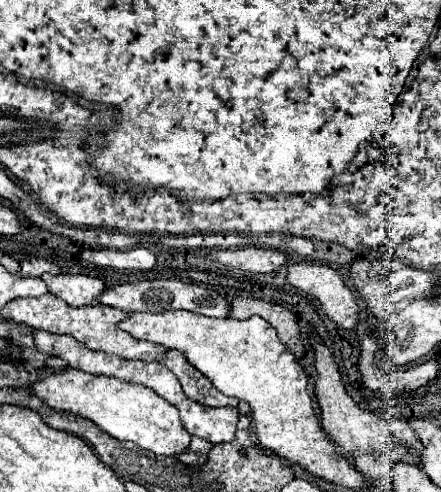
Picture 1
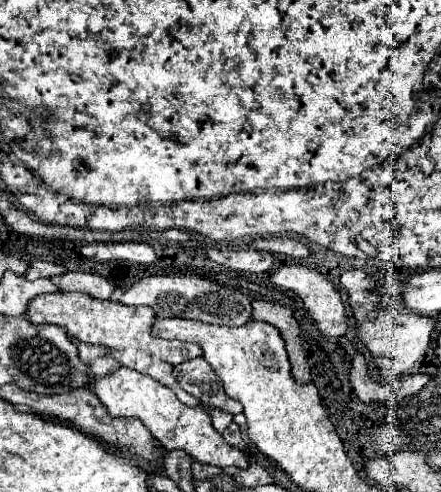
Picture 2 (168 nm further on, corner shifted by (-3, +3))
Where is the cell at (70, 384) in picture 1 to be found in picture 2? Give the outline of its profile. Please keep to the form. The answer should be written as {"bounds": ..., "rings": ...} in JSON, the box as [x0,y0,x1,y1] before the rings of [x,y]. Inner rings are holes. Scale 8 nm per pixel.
{"bounds":[89,367,249,469],"rings":[[[121,367],[107,377],[97,377],[97,381],[89,387],[89,391],[103,401],[111,417],[139,417],[143,425],[151,431],[151,435],[157,437],[167,451],[173,451],[173,449],[185,451],[195,461],[213,465],[213,467],[247,469],[249,465],[247,463],[249,457],[241,449],[229,445],[221,437],[221,433],[215,431],[211,417],[203,407],[183,405],[169,387],[161,385],[159,381],[155,381],[145,373]]]}

